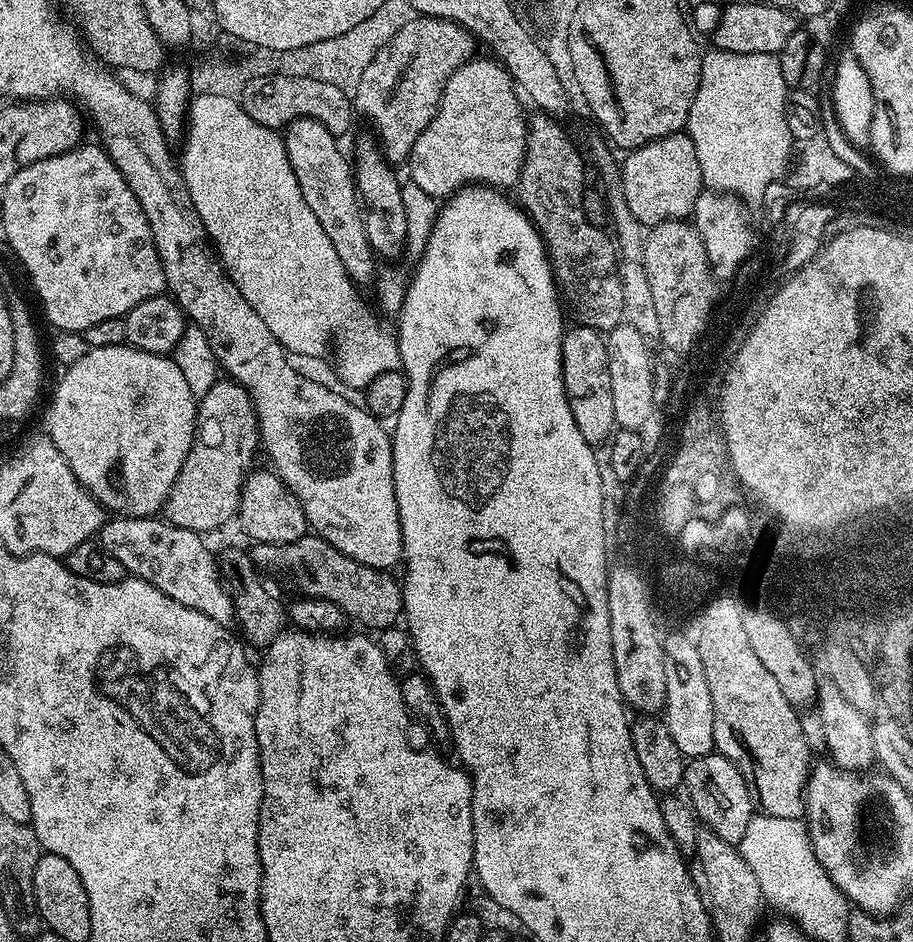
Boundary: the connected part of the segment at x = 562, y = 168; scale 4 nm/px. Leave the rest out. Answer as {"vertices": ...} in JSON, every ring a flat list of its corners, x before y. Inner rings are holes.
{"vertices":[[536,114,529,119,518,203,544,239,544,249,548,252,548,261,552,264,552,274,567,315,571,319,573,316,579,327,607,334,624,319,623,283,619,278,616,246,605,229,586,222,582,210,586,191,585,157,582,152,580,157,575,142,560,124,563,123,557,117,547,114]]}

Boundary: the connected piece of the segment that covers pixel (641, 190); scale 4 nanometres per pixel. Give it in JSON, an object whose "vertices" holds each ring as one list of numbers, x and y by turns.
{"vertices":[[685,131,675,132,672,135,667,135,666,138,652,140,640,148,629,151,625,156,627,156,625,162,624,164,622,162,620,166,620,185,630,212,638,218,640,224,649,228,661,224,662,221,687,219,691,215,704,187,694,142]]}

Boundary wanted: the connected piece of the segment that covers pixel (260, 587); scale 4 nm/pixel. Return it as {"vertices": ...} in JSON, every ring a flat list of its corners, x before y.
{"vertices":[[225,547,219,553,220,578,225,588,228,589,234,614,236,615,235,627,240,627,239,635,245,645,253,644,257,650,263,650,273,644,283,632,289,631,290,621,285,601,268,593,266,585,260,581,261,573,252,562,252,557,247,551,240,548]]}

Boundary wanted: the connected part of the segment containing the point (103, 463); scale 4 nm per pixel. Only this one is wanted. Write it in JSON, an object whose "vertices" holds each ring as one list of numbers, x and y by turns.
{"vertices":[[125,342,118,346,102,346,101,348,89,348,78,362,67,365,63,369,64,377,56,384,56,393,52,396,52,405,48,408,48,432,47,439,54,442,54,446,66,458,70,470,78,478,78,482,87,490,97,502,109,513,116,516,150,516,155,517,161,511,174,486,174,478,178,478,178,470,182,470,182,462,186,462,186,454,192,445,192,438,196,435,196,410,198,398,190,394,190,385,178,370,175,359,171,355,159,356,150,354,146,350,133,348]]}

